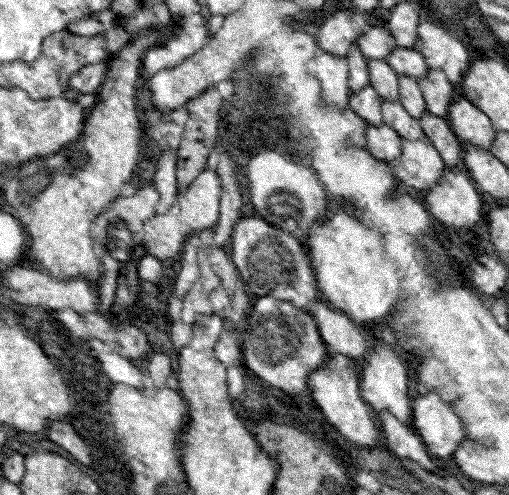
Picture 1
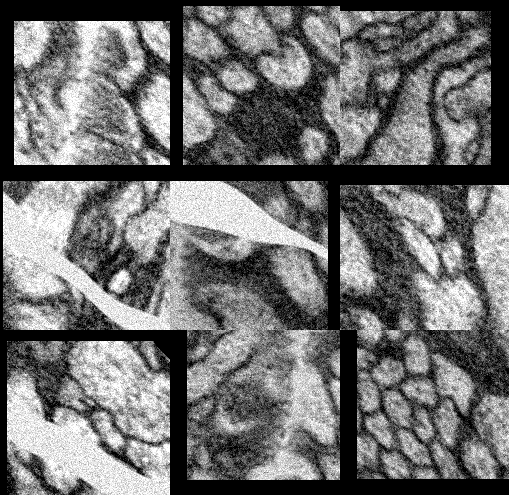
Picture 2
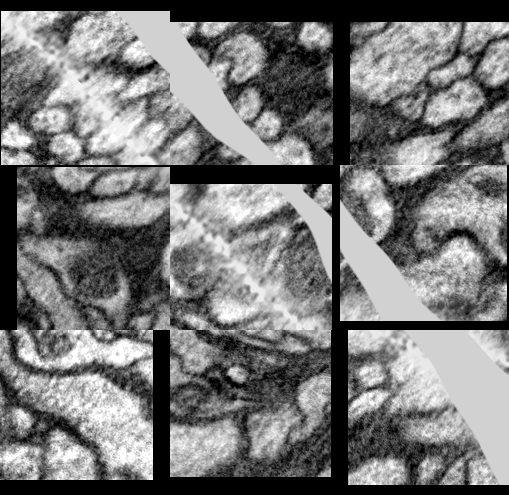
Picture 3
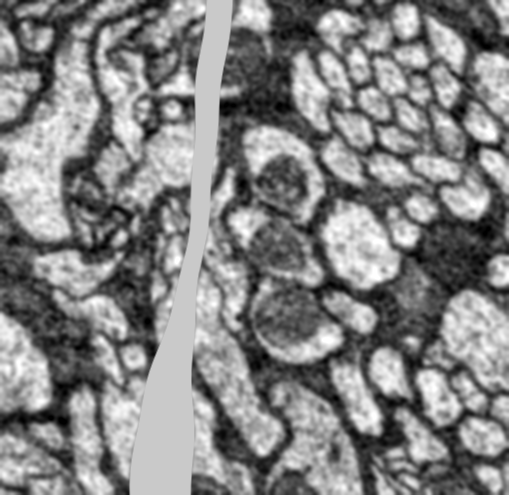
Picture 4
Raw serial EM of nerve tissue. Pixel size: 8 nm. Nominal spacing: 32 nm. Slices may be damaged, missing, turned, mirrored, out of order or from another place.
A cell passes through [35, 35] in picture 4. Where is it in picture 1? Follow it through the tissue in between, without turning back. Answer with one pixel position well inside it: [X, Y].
[88, 82]

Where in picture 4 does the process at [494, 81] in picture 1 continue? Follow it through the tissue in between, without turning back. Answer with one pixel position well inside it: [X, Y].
[488, 73]

